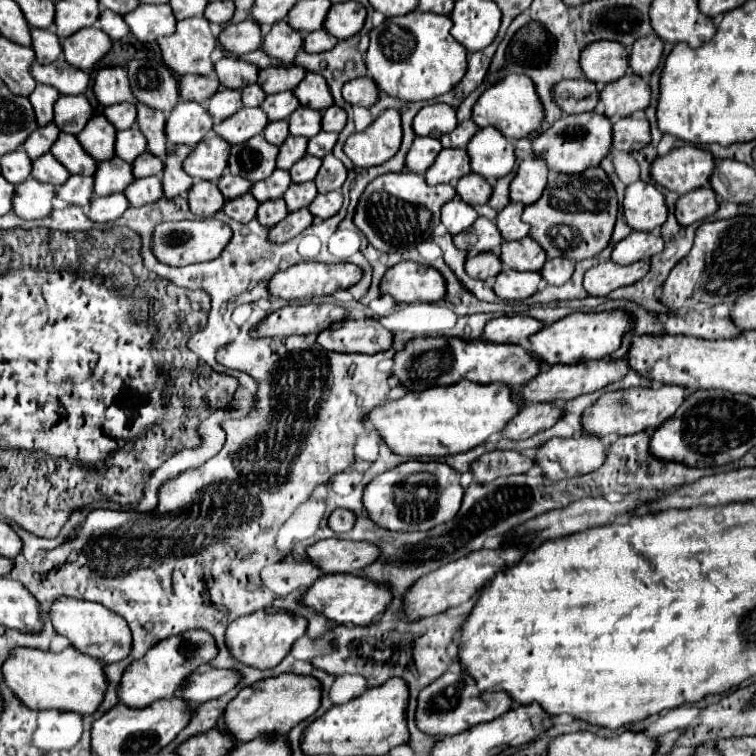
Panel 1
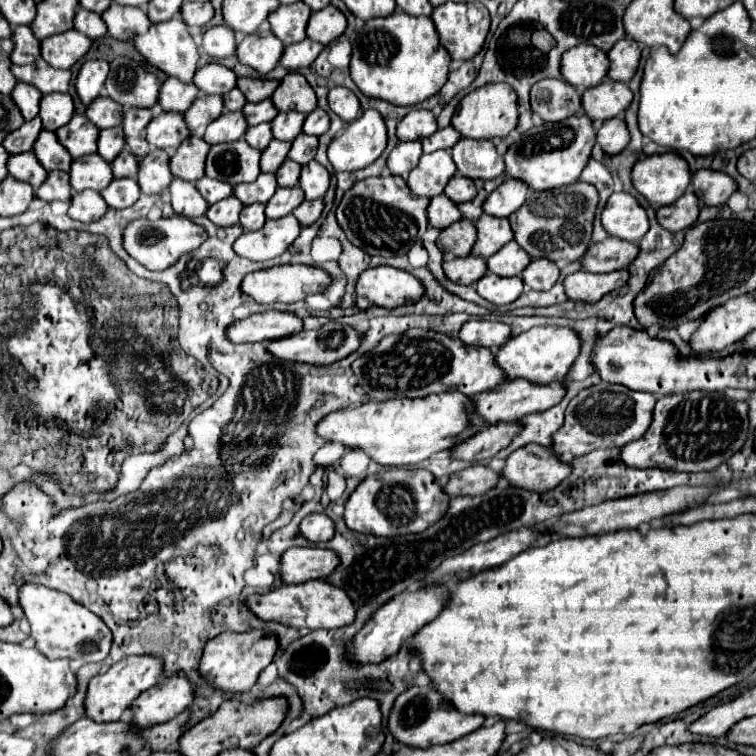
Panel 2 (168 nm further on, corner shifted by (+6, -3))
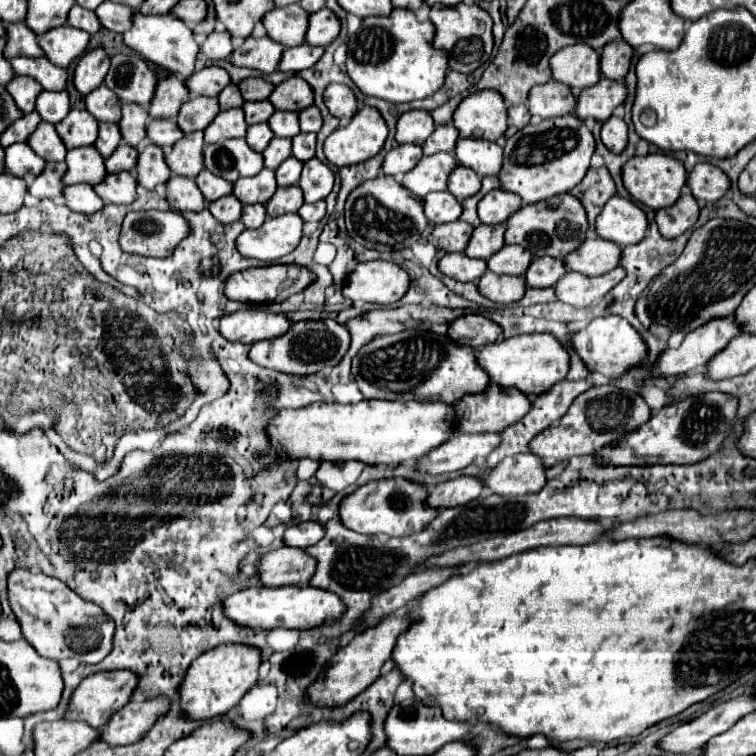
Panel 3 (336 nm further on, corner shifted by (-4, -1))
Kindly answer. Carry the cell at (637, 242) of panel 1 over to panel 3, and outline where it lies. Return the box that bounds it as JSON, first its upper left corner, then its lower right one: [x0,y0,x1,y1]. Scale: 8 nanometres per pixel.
[566,238,622,276]

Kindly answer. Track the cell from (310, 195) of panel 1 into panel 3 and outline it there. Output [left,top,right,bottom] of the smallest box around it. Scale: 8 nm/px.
[266,186,304,218]

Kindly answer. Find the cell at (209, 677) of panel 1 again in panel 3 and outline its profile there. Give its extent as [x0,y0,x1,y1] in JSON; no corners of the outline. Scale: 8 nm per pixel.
[102,696,170,746]

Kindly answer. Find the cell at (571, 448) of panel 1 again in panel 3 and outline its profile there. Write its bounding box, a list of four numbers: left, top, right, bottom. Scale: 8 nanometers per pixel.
[484,454,548,496]

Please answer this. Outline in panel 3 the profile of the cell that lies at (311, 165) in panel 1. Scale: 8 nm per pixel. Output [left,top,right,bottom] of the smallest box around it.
[276,156,302,186]

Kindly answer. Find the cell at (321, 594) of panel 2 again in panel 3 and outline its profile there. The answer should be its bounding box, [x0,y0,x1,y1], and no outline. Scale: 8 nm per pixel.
[224,584,346,630]

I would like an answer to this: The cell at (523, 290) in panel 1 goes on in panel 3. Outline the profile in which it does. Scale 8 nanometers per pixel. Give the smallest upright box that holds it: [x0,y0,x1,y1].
[478,272,526,304]

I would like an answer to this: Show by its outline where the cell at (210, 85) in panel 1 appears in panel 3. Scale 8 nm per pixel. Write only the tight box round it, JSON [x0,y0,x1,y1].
[148,76,190,118]

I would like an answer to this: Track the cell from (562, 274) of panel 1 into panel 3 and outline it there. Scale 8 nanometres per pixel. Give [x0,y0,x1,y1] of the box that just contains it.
[524,256,566,288]

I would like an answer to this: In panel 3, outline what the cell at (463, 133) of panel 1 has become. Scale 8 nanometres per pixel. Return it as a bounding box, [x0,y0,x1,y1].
[422,124,458,156]

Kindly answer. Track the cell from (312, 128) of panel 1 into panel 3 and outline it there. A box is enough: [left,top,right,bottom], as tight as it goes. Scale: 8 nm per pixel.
[268,112,298,138]

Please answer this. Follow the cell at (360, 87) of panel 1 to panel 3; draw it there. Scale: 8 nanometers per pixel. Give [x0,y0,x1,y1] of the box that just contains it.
[324,84,358,118]

